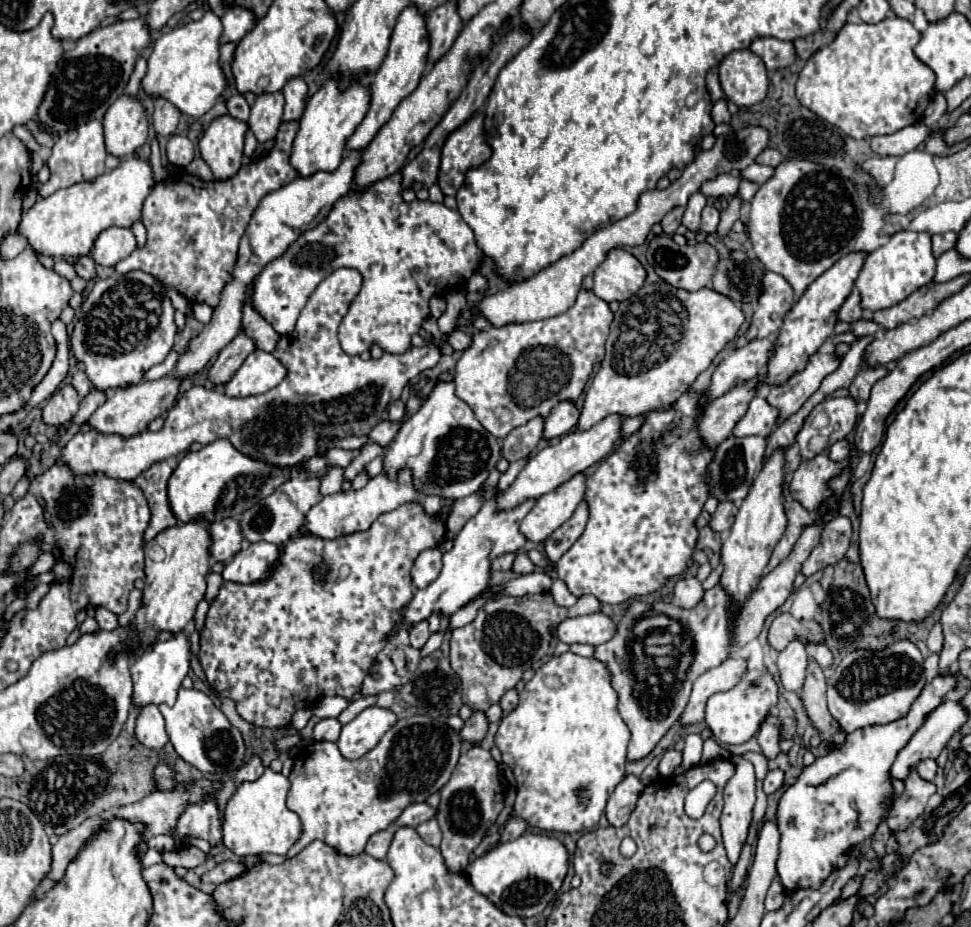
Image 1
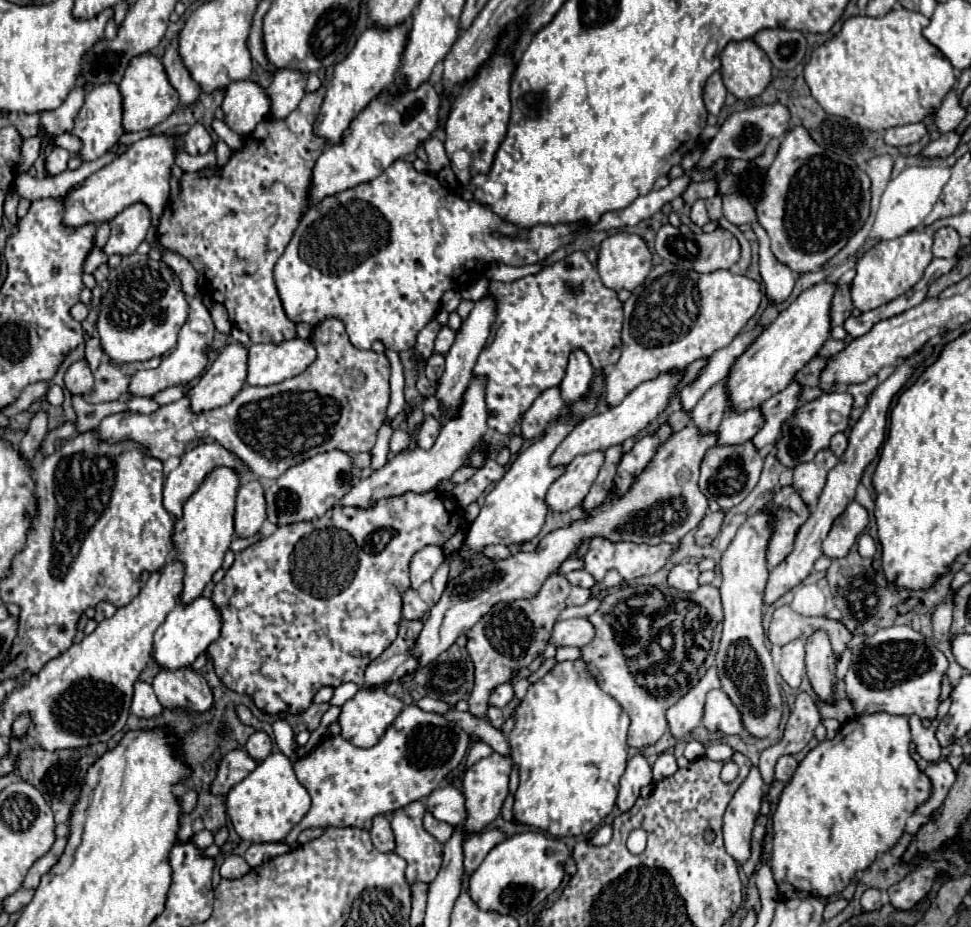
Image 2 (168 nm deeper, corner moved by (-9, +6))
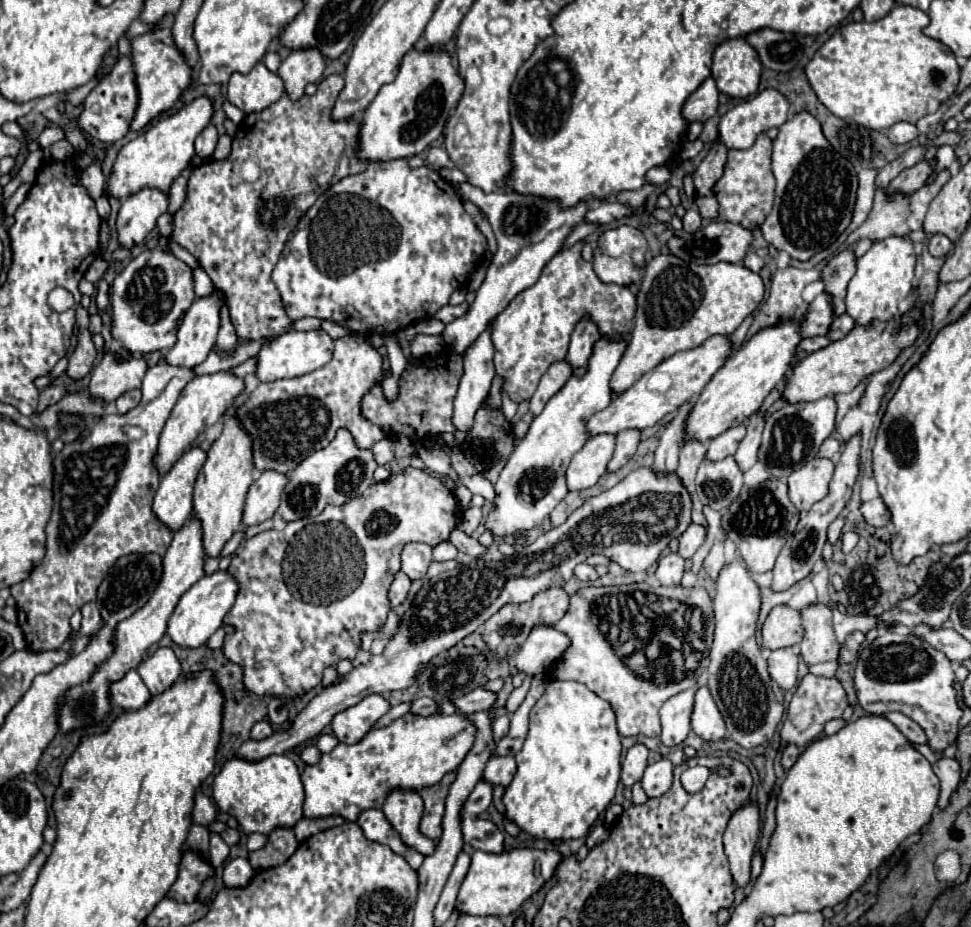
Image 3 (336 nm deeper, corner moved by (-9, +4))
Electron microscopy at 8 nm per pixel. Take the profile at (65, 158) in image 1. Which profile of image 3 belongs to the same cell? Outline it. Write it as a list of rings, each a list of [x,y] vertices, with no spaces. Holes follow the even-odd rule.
[[[119,57],[111,73],[97,83],[97,87],[87,95],[83,103],[83,113],[79,115],[79,127],[93,141],[119,141],[129,131],[129,121],[135,115],[135,85],[131,85],[131,59]]]

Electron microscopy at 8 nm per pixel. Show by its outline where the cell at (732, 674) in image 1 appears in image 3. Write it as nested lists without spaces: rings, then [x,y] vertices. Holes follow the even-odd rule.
[[[695,685],[671,699],[667,699],[661,707],[661,741],[665,747],[675,747],[685,741],[691,731],[691,713],[695,703],[695,693],[701,685]]]

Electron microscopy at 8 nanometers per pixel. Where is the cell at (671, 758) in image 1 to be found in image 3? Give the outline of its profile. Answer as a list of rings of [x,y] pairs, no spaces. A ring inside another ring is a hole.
[[[661,759],[645,769],[641,779],[641,787],[649,797],[661,797],[673,783],[673,763],[669,759]]]

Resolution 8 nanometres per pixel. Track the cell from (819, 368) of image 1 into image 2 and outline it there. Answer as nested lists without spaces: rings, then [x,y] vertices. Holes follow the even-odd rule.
[[[789,383],[783,391],[779,391],[777,395],[773,395],[771,399],[767,399],[761,405],[761,415],[763,415],[763,427],[759,429],[759,433],[751,439],[755,443],[757,451],[769,449],[773,447],[773,443],[777,441],[779,433],[781,433],[781,423],[797,409],[799,405],[799,391],[801,385],[799,383]]]

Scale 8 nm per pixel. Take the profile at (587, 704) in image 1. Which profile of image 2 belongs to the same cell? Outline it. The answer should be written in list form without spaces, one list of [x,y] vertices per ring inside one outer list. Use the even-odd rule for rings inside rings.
[[[581,659],[555,665],[541,681],[529,687],[515,713],[515,729],[509,733],[511,757],[519,769],[513,817],[553,837],[589,835],[615,805],[619,779],[627,765],[627,729],[629,715],[611,695],[601,691]]]

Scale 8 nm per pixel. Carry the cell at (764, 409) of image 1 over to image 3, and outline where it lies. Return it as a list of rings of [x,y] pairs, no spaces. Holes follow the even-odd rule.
[[[743,423],[729,427],[725,433],[721,433],[719,437],[709,441],[705,457],[711,459],[711,461],[721,461],[723,457],[733,455],[737,451],[737,447],[739,447],[739,441],[743,441],[745,433],[747,433],[747,429],[745,429]]]

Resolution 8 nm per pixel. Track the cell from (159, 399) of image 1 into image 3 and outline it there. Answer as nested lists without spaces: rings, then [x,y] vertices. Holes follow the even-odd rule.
[[[221,293],[193,301],[179,325],[177,343],[165,353],[165,363],[193,369],[207,359],[217,341],[221,303]]]

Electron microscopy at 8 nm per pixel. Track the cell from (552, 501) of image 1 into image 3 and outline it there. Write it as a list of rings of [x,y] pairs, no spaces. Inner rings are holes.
[[[599,435],[587,439],[583,449],[573,457],[567,467],[567,489],[583,491],[593,487],[599,477],[605,473],[609,459],[613,457],[615,435]]]

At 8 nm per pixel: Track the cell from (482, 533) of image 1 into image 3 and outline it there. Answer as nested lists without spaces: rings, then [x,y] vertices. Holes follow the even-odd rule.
[[[601,339],[595,345],[595,351],[591,355],[585,375],[583,377],[573,375],[565,383],[565,387],[547,401],[543,413],[533,419],[529,433],[515,445],[513,453],[505,461],[499,481],[495,483],[495,493],[497,493],[495,507],[489,511],[489,515],[485,519],[487,531],[491,531],[497,537],[505,537],[505,535],[515,535],[521,531],[535,529],[555,509],[555,505],[567,495],[565,469],[571,463],[573,455],[587,441],[587,435],[583,433],[583,429],[585,429],[585,423],[589,421],[589,417],[595,415],[597,411],[605,409],[611,403],[609,379],[619,365],[625,345],[627,343],[623,343],[623,341],[609,343],[609,341]],[[529,473],[543,473],[549,481],[549,489],[545,489],[543,497],[539,497],[539,499],[533,499],[531,493],[525,493],[527,489],[521,489],[521,483]]]

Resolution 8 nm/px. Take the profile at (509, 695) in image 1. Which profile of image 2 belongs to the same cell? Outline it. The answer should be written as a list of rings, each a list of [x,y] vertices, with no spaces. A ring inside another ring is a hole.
[[[503,683],[499,687],[495,687],[495,691],[491,691],[489,695],[489,705],[493,707],[505,707],[513,697],[513,685],[511,683]]]

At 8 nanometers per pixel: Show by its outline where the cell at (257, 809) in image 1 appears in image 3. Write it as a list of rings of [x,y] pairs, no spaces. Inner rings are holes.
[[[271,755],[255,763],[229,759],[213,781],[213,801],[223,813],[229,813],[239,821],[245,835],[269,835],[275,829],[291,829],[303,819],[305,789],[295,763],[285,755]],[[257,813],[263,815],[263,821],[255,819]]]

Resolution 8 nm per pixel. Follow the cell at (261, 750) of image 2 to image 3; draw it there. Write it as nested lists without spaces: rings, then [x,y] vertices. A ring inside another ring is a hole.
[[[261,721],[261,723],[255,723],[255,725],[253,725],[253,729],[251,729],[251,739],[261,741],[261,739],[271,737],[271,733],[273,733],[271,725],[269,725],[269,723],[265,723],[265,721]]]

